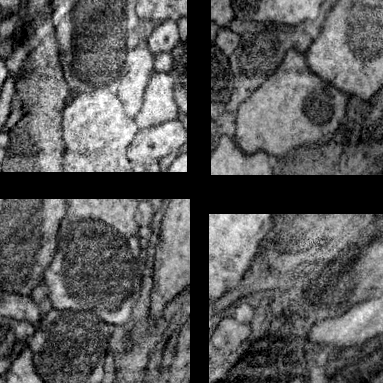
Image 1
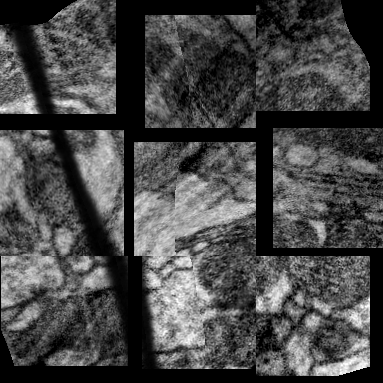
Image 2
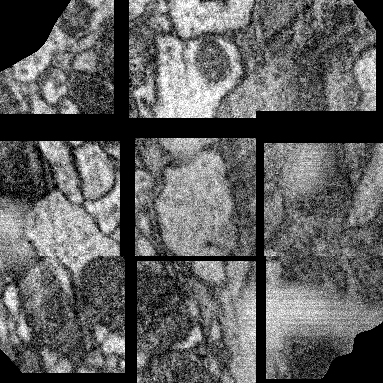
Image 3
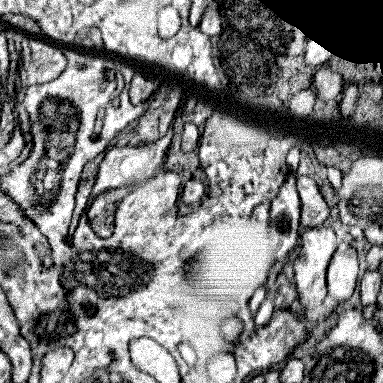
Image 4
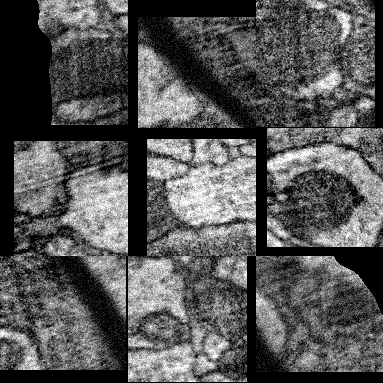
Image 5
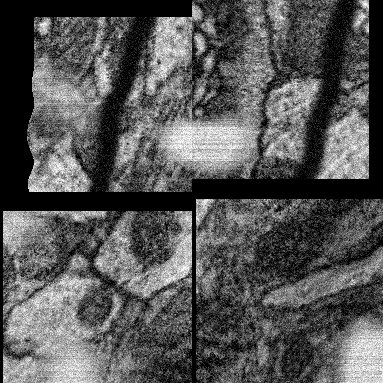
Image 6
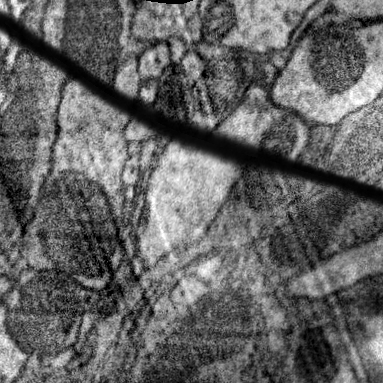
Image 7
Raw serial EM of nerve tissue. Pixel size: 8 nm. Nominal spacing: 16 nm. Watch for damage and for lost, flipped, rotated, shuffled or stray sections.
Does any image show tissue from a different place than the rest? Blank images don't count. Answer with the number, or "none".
4

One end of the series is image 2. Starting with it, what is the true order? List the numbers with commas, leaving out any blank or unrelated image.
2, 3, 5, 7, 6, 1

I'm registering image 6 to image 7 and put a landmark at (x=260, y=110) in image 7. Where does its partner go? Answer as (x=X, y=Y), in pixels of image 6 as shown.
(x=82, y=276)

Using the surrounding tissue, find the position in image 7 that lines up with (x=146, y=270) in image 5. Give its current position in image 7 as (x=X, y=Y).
(x=279, y=23)

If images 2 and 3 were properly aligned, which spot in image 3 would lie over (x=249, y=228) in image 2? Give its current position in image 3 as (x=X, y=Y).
(x=188, y=284)

